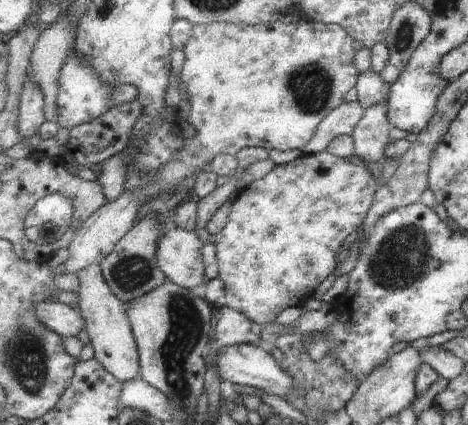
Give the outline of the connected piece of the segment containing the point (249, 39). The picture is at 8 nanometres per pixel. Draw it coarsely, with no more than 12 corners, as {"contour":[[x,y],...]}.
{"contour":[[339,24],[194,25],[197,130],[97,210],[62,274],[101,264],[139,206],[247,147],[302,151],[358,85]]}

